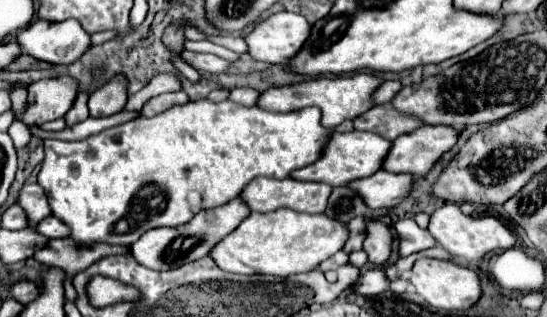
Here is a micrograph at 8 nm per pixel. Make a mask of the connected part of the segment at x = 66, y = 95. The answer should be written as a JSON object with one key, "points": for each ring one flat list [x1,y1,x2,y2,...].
{"points":[[68,75,50,77,50,79,32,83,28,87,28,93,30,93,28,95,30,105,26,113,20,115,20,119,28,125,42,125,46,121,60,119,70,111,78,95,78,85,76,85,76,79]]}

